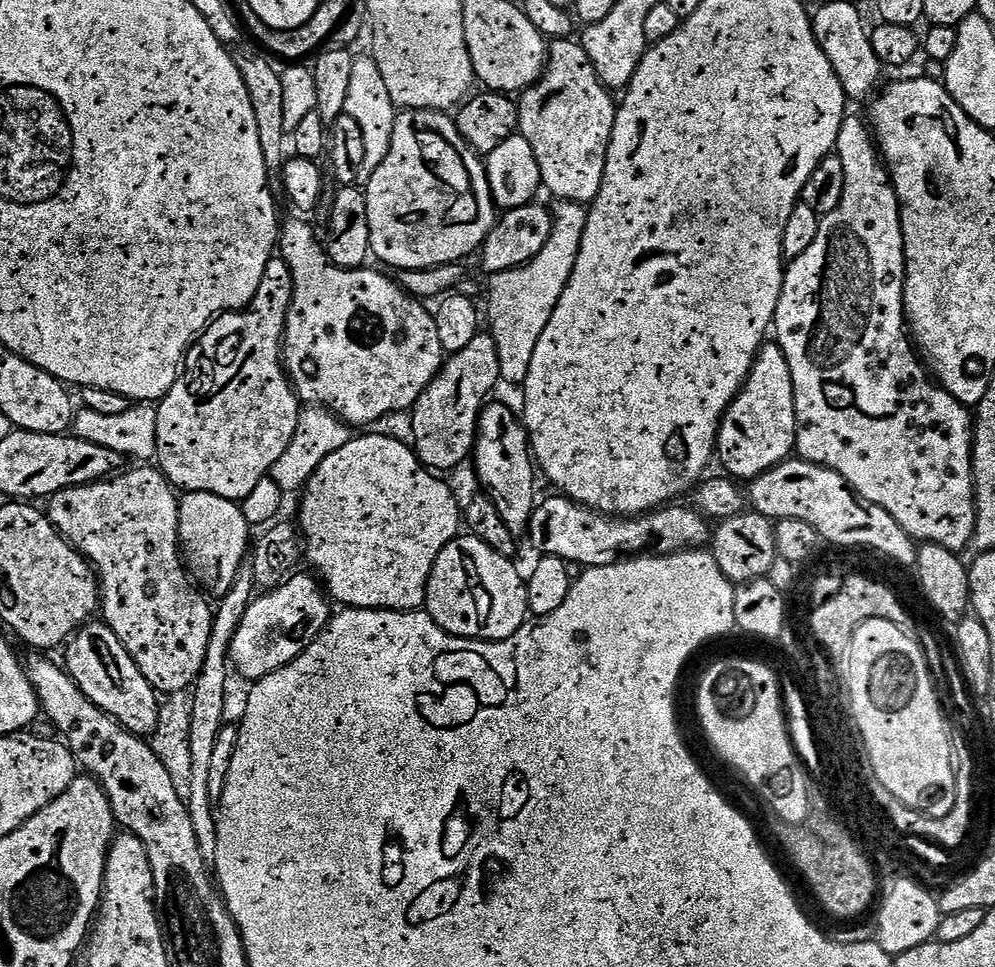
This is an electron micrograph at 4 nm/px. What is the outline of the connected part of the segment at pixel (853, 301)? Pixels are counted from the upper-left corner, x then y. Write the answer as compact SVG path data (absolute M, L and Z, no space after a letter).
M852 114L845 115L844 125L840 127L835 147L835 151L842 158L842 167L846 170L846 190L842 190L842 202L838 202L836 209L821 219L818 238L814 238L814 242L810 242L810 246L805 252L795 257L787 265L784 274L784 289L776 307L774 340L780 345L786 362L790 366L794 402L796 403L795 451L798 453L799 459L808 460L812 464L821 464L824 468L833 468L850 485L852 491L861 501L882 506L882 510L890 513L898 522L901 530L907 532L913 541L940 544L943 548L949 548L952 552L960 554L963 553L962 550L967 544L969 547L976 531L974 428L970 423L970 416L968 420L969 409L965 405L959 404L944 387L934 383L933 377L929 375L925 365L918 359L913 341L906 331L904 235L900 229L900 202L896 198L896 189L892 187L889 173L878 155L873 133L865 121L864 124Z

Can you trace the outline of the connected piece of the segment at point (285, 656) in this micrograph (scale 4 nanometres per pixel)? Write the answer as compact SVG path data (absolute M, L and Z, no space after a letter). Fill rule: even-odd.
M299 572L289 575L272 591L257 595L245 610L231 644L230 661L237 677L245 676L248 682L255 682L293 664L333 619L333 605L321 581L315 575Z

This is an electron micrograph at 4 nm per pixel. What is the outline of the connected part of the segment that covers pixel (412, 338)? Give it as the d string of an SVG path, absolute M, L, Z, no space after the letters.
M296 218L288 225L283 225L282 231L278 236L278 252L292 271L292 305L288 311L288 321L284 327L284 342L282 345L282 363L290 377L290 383L296 389L297 396L301 401L307 402L312 406L323 406L335 413L348 412L348 408L356 408L356 400L360 400L360 392L356 396L348 396L348 388L356 388L356 380L364 380L364 416L374 416L378 422L385 419L387 412L400 412L411 409L416 400L428 389L428 383L435 378L440 370L442 363L442 352L434 343L436 334L436 317L431 311L427 312L425 306L417 297L405 291L399 283L388 276L383 276L380 272L375 272L369 266L358 268L339 268L328 255L325 245L316 241L316 232L307 224L307 219Z

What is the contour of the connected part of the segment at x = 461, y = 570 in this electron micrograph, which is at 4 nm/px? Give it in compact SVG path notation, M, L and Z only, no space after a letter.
M471 534L457 535L438 554L428 579L426 611L452 636L467 640L508 640L530 616L528 585L509 557Z

